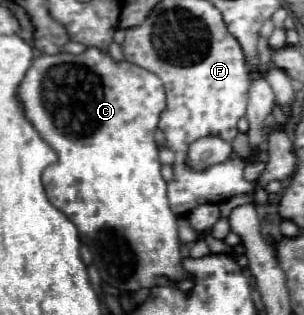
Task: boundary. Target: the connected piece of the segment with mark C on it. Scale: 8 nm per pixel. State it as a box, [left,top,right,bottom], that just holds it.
[20,47,194,293]

